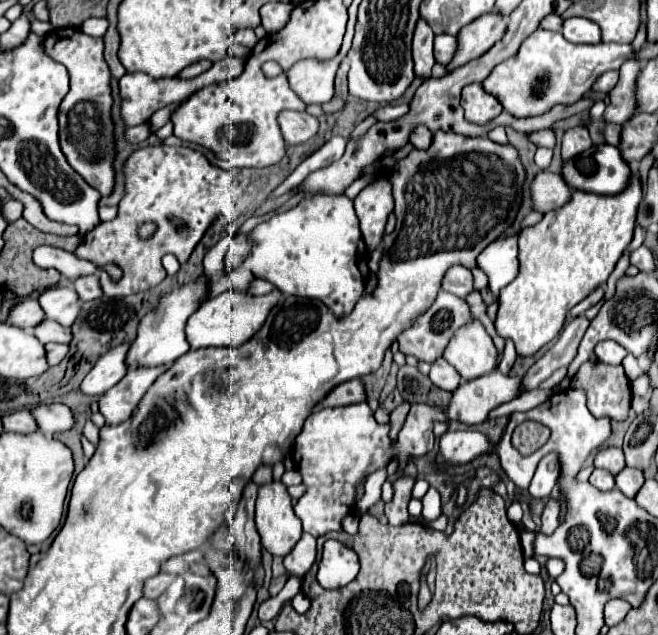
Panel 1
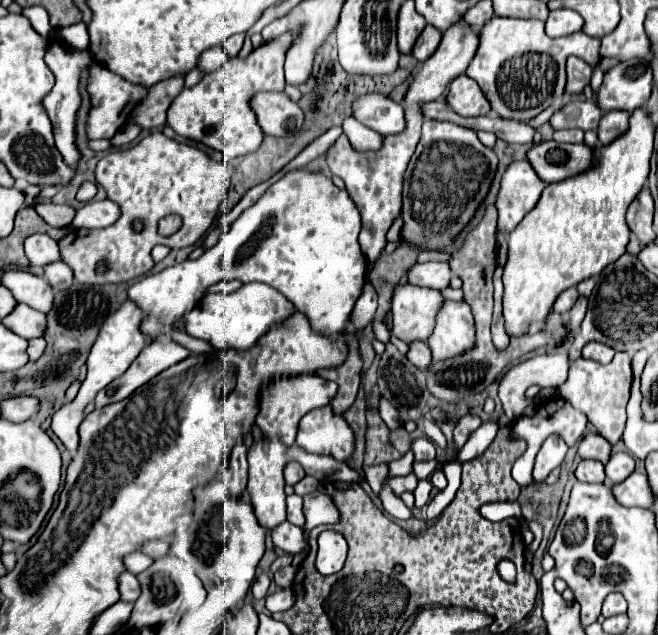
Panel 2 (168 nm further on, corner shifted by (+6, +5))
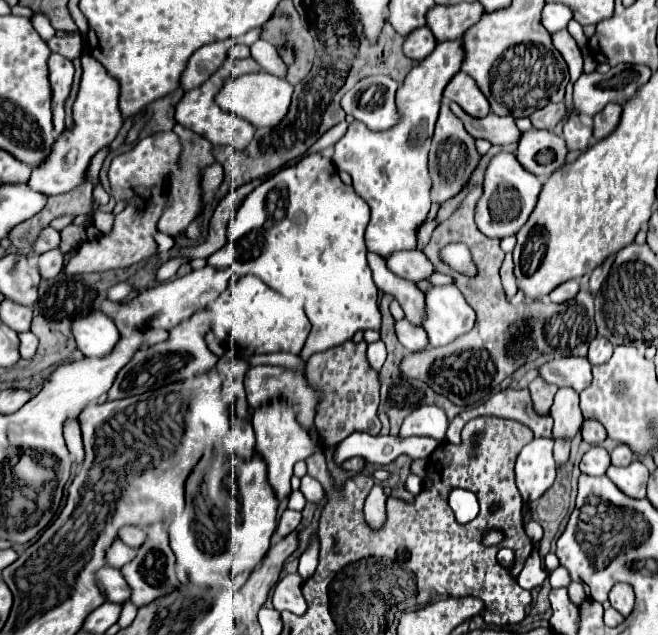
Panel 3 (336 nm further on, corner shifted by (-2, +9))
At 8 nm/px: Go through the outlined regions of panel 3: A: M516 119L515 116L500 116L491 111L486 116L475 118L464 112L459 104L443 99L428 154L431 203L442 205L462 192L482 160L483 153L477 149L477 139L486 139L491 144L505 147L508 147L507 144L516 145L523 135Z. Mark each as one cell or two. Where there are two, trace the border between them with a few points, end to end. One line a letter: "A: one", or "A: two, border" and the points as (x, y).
A: two, border (449, 103), (449, 109), (476, 139)

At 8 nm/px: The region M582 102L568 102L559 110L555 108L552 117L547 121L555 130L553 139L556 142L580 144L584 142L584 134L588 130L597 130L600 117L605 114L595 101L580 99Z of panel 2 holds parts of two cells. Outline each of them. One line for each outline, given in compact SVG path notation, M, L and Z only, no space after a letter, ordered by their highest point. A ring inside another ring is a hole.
M580 99L582 102L568 102L559 110L555 108L552 117L547 121L552 130L579 129L583 132L597 130L600 117L605 114L595 101Z
M562 129L556 130L553 133L553 139L556 140L556 142L567 144L580 144L584 142L585 132L579 129Z

